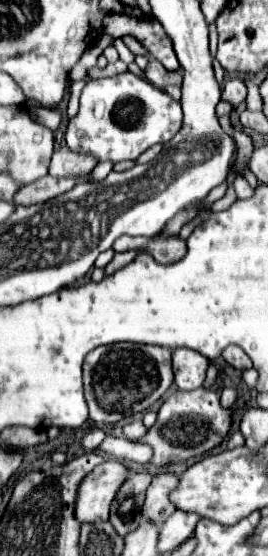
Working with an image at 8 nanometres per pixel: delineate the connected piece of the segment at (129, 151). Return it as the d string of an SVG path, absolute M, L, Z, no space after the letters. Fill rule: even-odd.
M129 71L109 79L89 79L81 91L79 113L69 121L65 141L71 151L91 153L99 161L135 161L155 143L167 143L181 129L181 101L155 89Z

